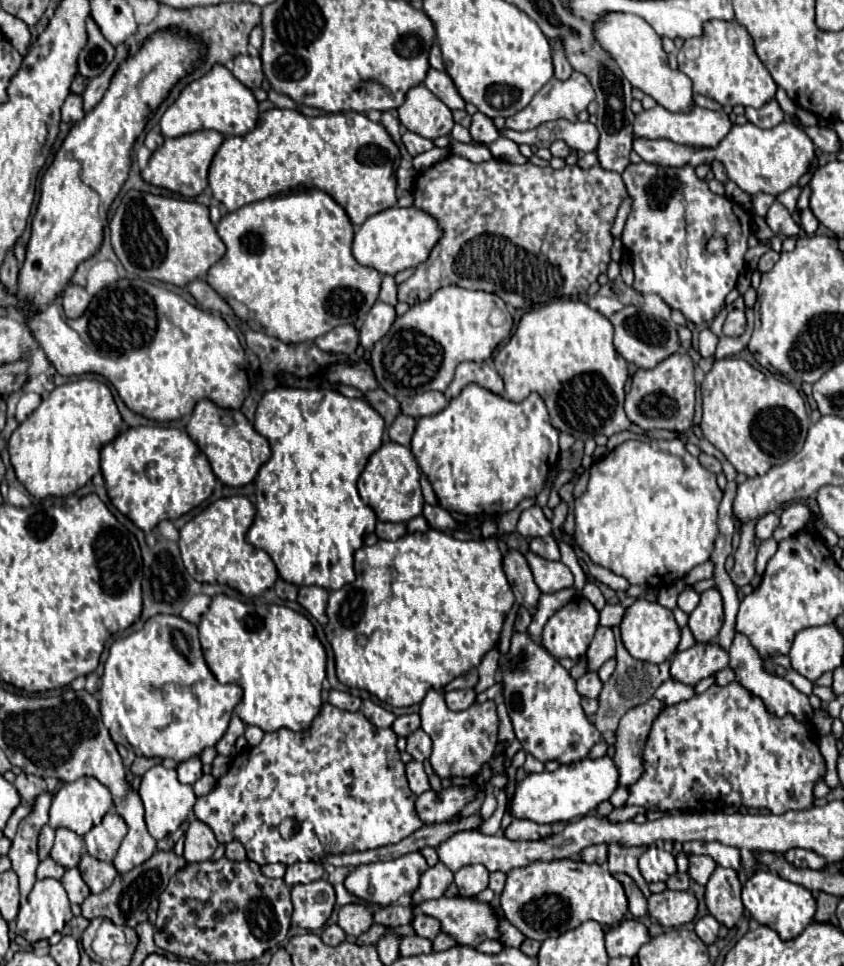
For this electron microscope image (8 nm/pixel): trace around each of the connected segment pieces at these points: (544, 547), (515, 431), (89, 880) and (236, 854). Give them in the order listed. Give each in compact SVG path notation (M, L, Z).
M547 535L547 537L535 537L531 539L529 543L529 549L531 553L543 557L543 559L553 559L553 561L559 561L559 547L557 547L557 541L553 535Z
M471 383L455 399L451 399L449 405L443 411L435 413L435 415L429 415L429 417L421 417L417 421L417 429L415 429L415 435L413 435L413 441L411 441L411 451L417 457L417 463L419 463L421 471L429 477L439 505L443 505L447 511L457 511L457 513L465 513L465 515L479 515L481 511L485 511L489 515L499 515L499 513L513 511L523 499L537 499L539 497L539 493L545 487L549 471L557 465L557 459L559 459L559 443L557 441L559 441L559 431L551 425L547 407L545 407L539 393L531 393L527 399L523 399L519 403L513 403L513 401L501 397L501 395L495 395L493 391L487 391L487 389Z
M89 853L81 855L79 873L83 875L83 881L89 885L91 893L105 891L117 877L117 869L113 863L103 863L103 861L91 857Z
M231 841L225 845L225 857L231 861L245 861L245 847L239 841Z

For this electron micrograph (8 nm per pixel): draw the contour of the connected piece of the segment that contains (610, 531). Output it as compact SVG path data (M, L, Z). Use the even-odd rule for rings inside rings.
M631 439L631 441L625 441L625 443L621 443L619 447L615 447L605 459L599 459L599 461L595 461L595 463L591 465L587 491L585 491L581 497L575 499L575 541L577 541L577 545L591 557L591 561L593 561L595 565L601 565L601 567L611 569L613 573L625 577L631 585L645 585L645 587L651 587L651 589L661 589L661 587L665 587L665 585L673 585L677 579L683 579L693 567L705 563L705 561L711 557L715 539L717 539L717 535L719 535L717 509L719 509L721 497L723 497L723 491L721 491L719 485L717 485L715 473L703 469L701 463L699 463L699 459L693 457L691 453L687 453L685 443L683 443L681 439L651 441L651 443L643 443L643 441Z

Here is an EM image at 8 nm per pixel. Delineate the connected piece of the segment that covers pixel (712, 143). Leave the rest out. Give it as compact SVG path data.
M657 105L649 111L641 111L633 122L633 134L636 138L669 139L687 147L717 147L725 135L731 131L731 121L723 111L709 111L695 107L691 113L671 113L665 107Z

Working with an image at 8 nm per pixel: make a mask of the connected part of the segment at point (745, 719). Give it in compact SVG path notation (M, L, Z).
M735 681L725 685L725 687L711 685L703 695L695 695L689 701L683 701L683 703L677 703L677 705L671 705L671 707L663 707L661 715L655 719L655 723L651 727L651 733L649 733L645 753L643 753L643 767L645 767L645 773L641 775L641 779L633 787L629 787L627 803L607 815L607 819L611 819L611 823L625 823L627 819L633 819L637 813L647 813L647 811L691 811L691 813L695 813L695 811L705 811L705 809L719 809L723 803L727 803L727 805L747 805L747 807L755 807L755 809L769 809L771 813L781 815L783 811L789 811L789 809L807 809L807 807L811 807L811 803L813 803L813 785L819 777L825 775L825 761L819 753L817 735L813 733L811 723L809 721L799 723L791 715L785 715L783 719L773 717L771 713L765 711L765 705L759 697L753 697L749 691L745 691Z

